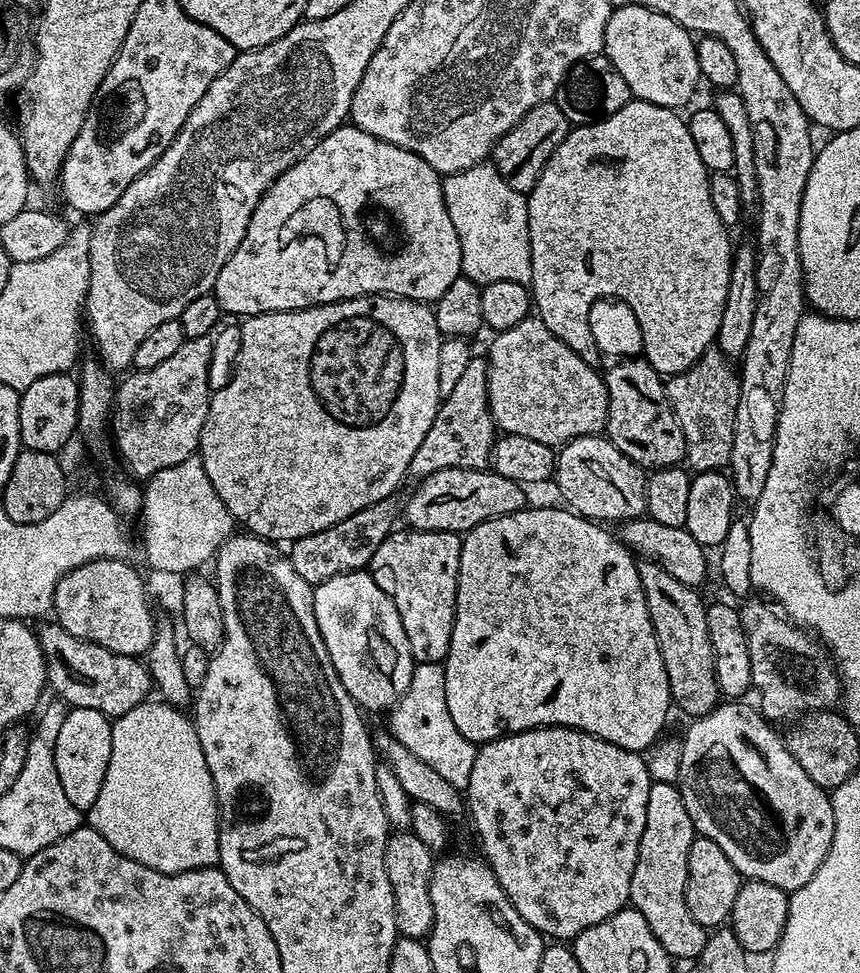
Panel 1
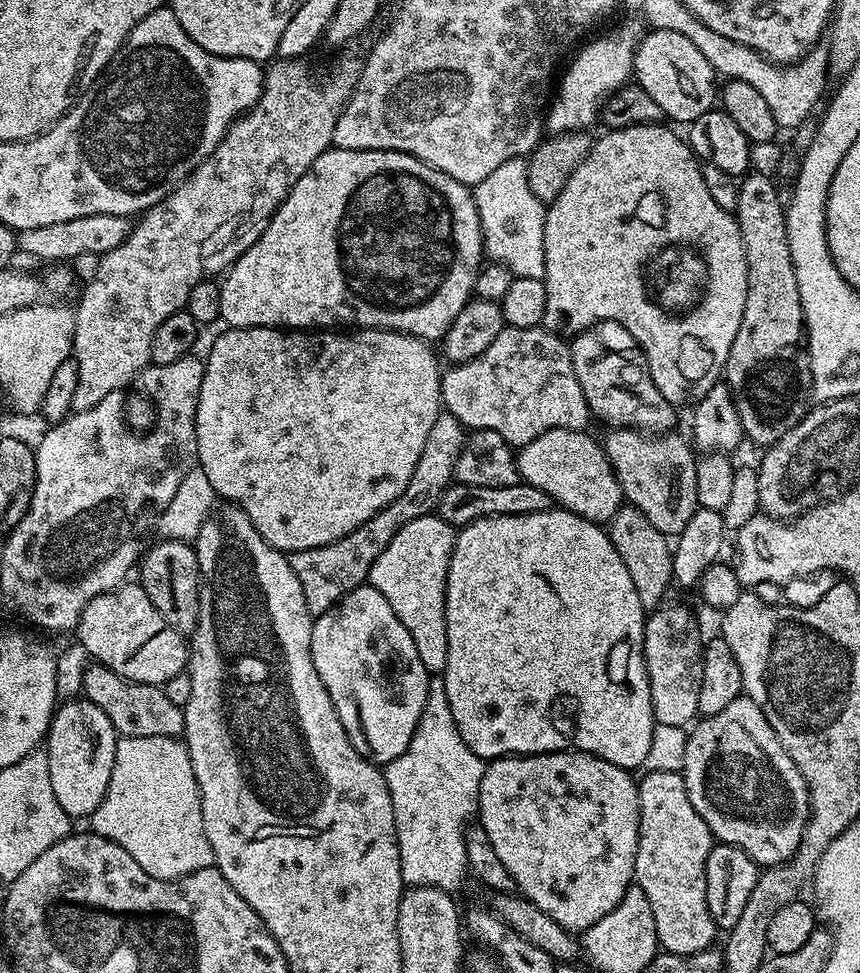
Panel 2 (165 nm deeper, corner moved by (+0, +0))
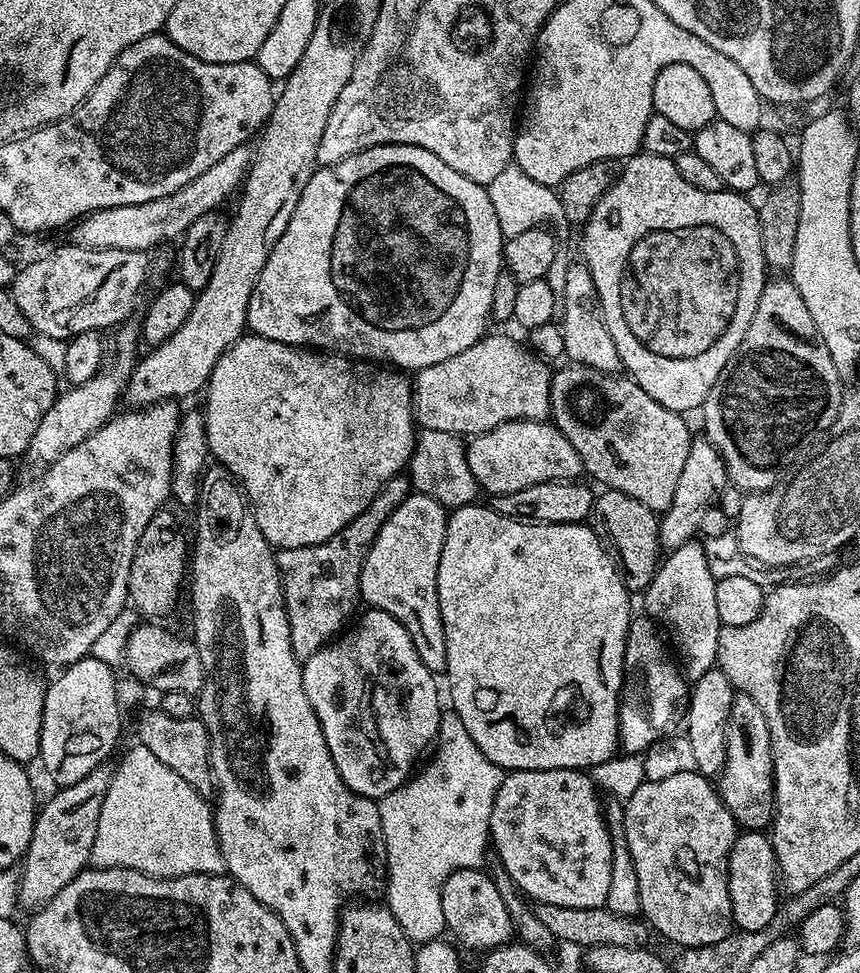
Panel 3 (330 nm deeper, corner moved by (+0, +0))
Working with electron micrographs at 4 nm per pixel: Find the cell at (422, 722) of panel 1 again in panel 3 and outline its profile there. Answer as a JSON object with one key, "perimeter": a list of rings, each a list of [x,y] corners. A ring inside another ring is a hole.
{"perimeter":[[[455,710],[441,715],[435,748],[432,761],[420,773],[417,771],[378,801],[388,855],[386,906],[416,946],[439,939],[445,931],[442,886],[446,878],[463,868],[485,867],[484,851],[490,848],[490,814],[506,775],[505,769],[478,750]]]}

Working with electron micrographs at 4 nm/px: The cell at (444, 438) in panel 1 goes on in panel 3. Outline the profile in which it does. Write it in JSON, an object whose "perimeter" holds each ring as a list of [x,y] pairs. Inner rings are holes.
{"perimeter":[[[407,479],[388,480],[374,502],[370,502],[370,506],[362,510],[354,522],[338,530],[334,538],[315,546],[281,548],[276,552],[280,584],[284,587],[284,606],[288,609],[290,622],[290,646],[297,660],[308,660],[317,650],[345,631],[346,625],[353,619],[352,611],[356,604],[361,603],[360,575],[366,554],[386,518],[390,518],[390,514],[402,506],[409,494],[410,484]]]}

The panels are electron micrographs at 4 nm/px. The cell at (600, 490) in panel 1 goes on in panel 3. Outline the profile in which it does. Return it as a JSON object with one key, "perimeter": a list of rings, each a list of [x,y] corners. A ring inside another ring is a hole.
{"perimeter":[[[511,420],[502,426],[498,426],[494,430],[490,430],[489,432],[481,432],[480,435],[471,437],[471,439],[467,441],[466,447],[468,449],[470,470],[476,478],[477,485],[479,485],[483,491],[485,488],[485,490],[488,491],[488,494],[491,494],[492,496],[505,496],[511,492],[526,490],[530,486],[541,484],[542,482],[550,482],[551,480],[575,480],[581,475],[581,473],[584,472],[584,466],[582,461],[580,461],[578,450],[574,450],[574,446],[570,446],[568,439],[566,439],[563,434],[557,430],[555,424],[542,420]]]}

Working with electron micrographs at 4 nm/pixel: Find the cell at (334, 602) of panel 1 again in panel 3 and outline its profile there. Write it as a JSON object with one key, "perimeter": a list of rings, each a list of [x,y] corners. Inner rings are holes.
{"perimeter":[[[368,608],[365,613],[360,621],[357,619],[347,631],[325,644],[311,658],[303,661],[302,686],[306,690],[306,698],[310,698],[310,706],[314,706],[314,714],[318,714],[318,722],[322,726],[322,734],[326,738],[326,746],[330,746],[330,756],[334,758],[334,766],[338,766],[338,774],[342,778],[342,782],[346,782],[346,786],[351,792],[357,792],[374,801],[379,801],[381,796],[390,794],[409,779],[410,773],[413,771],[412,763],[419,758],[420,751],[427,744],[429,747],[435,741],[440,730],[442,707],[440,708],[440,692],[436,689],[437,677],[430,670],[426,670],[426,666],[422,666],[422,658],[418,658],[418,650],[414,650],[414,642],[410,642],[410,634],[406,634],[406,626],[402,626],[402,622],[398,622],[398,618],[377,608]]]}

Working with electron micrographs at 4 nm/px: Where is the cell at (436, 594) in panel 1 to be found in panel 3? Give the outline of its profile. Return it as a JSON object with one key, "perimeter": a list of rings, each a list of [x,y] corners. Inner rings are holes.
{"perimeter":[[[413,491],[378,530],[366,554],[360,575],[361,601],[368,608],[377,608],[398,618],[398,622],[406,626],[406,634],[410,634],[410,642],[414,642],[414,650],[418,650],[422,666],[426,666],[426,670],[434,674],[443,673],[446,669],[446,638],[438,606],[438,562],[442,558],[442,542],[446,538],[447,525],[448,512],[445,508],[434,498]]]}

